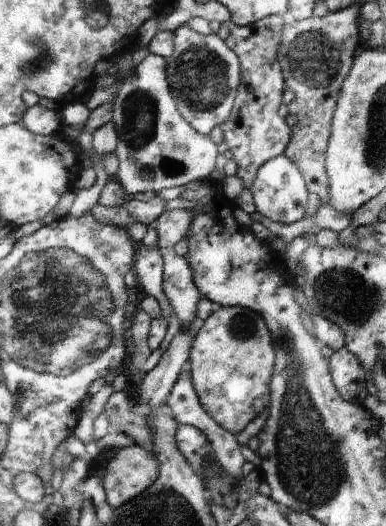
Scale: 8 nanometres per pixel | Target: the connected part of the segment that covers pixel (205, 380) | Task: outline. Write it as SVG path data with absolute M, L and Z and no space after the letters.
M221 306L204 321L195 336L187 368L203 409L224 430L237 435L269 405L273 359L277 356L263 316L241 306Z

